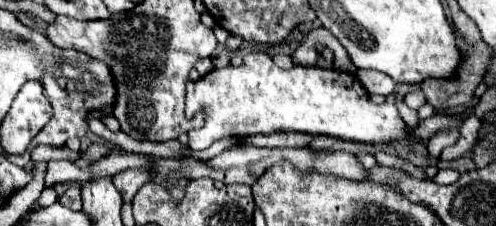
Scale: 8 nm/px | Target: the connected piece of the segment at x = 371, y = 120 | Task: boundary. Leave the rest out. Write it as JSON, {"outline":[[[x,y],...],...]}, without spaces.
{"outline":[[[266,52],[246,54],[242,66],[238,68],[214,68],[194,82],[188,80],[186,118],[192,120],[200,110],[204,110],[206,122],[202,128],[190,130],[192,150],[206,150],[214,140],[224,136],[272,134],[280,128],[288,132],[326,134],[366,144],[414,142],[406,124],[398,116],[396,104],[374,104],[354,74],[316,66],[294,66],[290,70],[282,70]]]}

